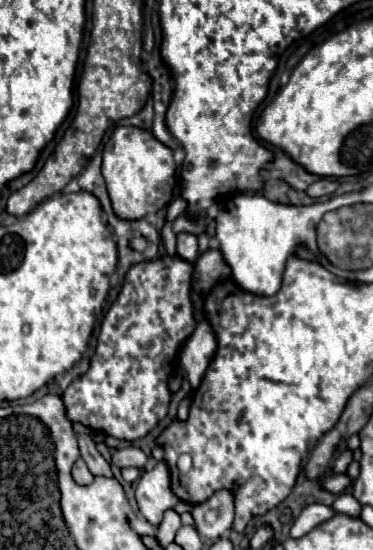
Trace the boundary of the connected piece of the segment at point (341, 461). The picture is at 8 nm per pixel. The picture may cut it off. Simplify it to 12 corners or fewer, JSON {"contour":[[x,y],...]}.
{"contour":[[351,451],[343,453],[331,465],[331,471],[345,473],[351,463]]}

